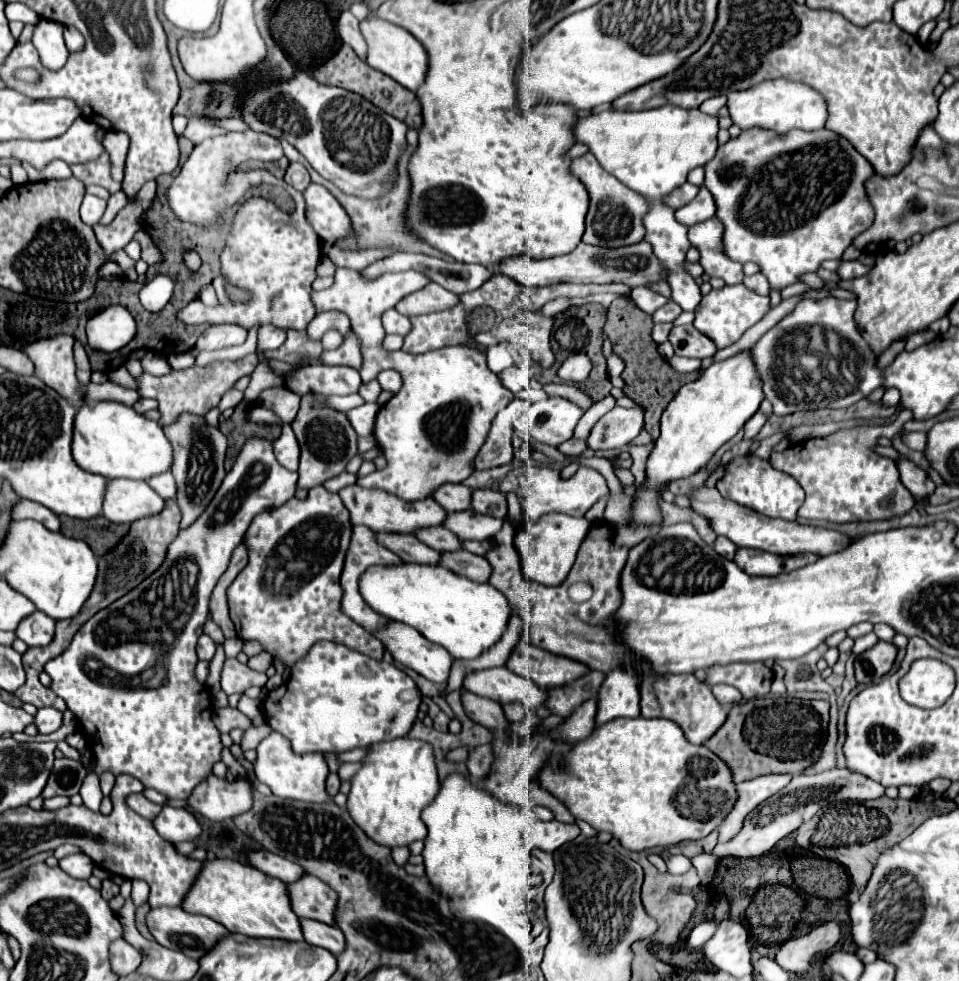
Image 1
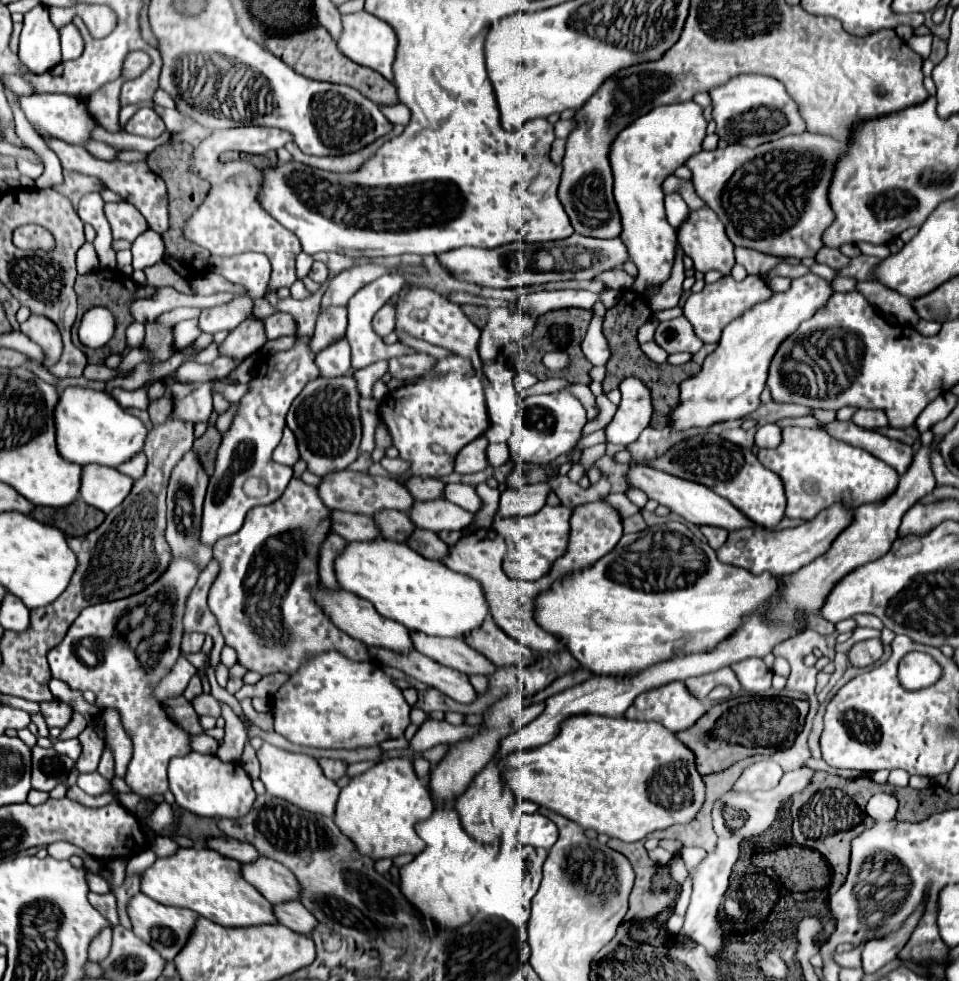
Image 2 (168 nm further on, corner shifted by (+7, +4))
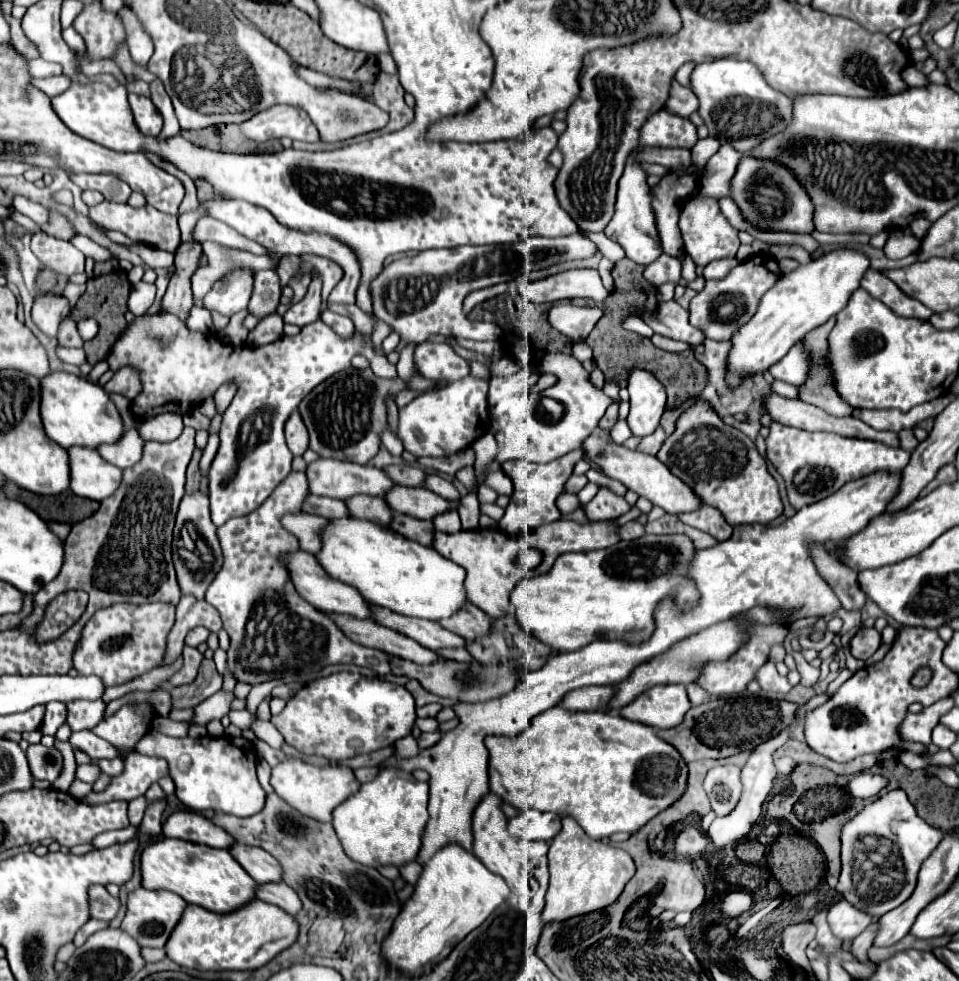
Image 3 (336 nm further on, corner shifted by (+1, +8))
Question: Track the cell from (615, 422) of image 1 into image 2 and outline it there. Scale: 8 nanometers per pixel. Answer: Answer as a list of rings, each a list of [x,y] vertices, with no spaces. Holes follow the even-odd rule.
[[[625,378],[619,386],[623,398],[617,406],[613,420],[605,428],[607,442],[627,446],[639,438],[651,420],[651,396],[649,390],[637,378]]]

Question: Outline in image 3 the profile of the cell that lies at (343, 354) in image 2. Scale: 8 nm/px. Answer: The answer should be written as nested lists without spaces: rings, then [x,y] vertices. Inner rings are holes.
[[[325,310],[325,312],[321,314],[321,320],[323,320],[325,324],[329,324],[339,336],[343,336],[343,338],[351,338],[353,328],[355,328],[351,318],[341,316],[341,314],[335,314],[335,312],[331,312],[331,310]]]

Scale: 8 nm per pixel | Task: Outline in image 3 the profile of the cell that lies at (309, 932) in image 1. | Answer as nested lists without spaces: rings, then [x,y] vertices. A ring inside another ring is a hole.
[[[285,882],[259,884],[259,900],[275,904],[275,906],[279,906],[281,910],[285,910],[291,916],[295,916],[301,910],[299,896]]]

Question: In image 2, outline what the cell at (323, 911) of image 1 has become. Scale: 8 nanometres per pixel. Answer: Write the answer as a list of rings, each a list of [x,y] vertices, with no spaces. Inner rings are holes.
[[[259,858],[259,862],[243,864],[243,876],[271,904],[301,900],[301,884],[295,874],[271,858]]]

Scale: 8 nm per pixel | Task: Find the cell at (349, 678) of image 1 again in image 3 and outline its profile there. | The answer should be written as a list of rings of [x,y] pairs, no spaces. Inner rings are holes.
[[[337,672],[337,674],[331,674],[327,678],[321,678],[321,680],[315,680],[311,682],[307,688],[301,688],[291,700],[287,700],[285,708],[281,714],[277,716],[271,716],[271,722],[273,726],[283,734],[285,742],[289,746],[293,746],[295,750],[299,750],[301,754],[305,756],[323,756],[323,758],[329,758],[329,760],[347,760],[347,758],[353,758],[357,754],[369,754],[369,752],[375,752],[379,748],[385,748],[385,746],[391,746],[395,744],[399,738],[405,738],[407,734],[411,734],[411,728],[415,724],[415,700],[413,696],[407,692],[405,686],[399,686],[399,684],[393,684],[393,682],[385,682],[385,680],[379,680],[379,678],[367,678],[363,674],[353,674],[353,672]]]

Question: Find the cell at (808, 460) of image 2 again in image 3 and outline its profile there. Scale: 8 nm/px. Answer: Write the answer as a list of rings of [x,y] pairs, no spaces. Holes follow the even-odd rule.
[[[771,422],[771,432],[767,436],[767,460],[783,476],[789,502],[797,510],[831,496],[843,484],[875,470],[899,472],[907,466],[909,456],[911,454],[899,446],[883,446],[881,442],[845,438],[831,432],[807,432],[779,422]]]

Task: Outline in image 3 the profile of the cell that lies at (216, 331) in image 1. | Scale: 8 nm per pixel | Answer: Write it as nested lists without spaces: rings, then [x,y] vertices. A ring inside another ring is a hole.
[[[239,268],[219,278],[205,294],[205,308],[217,310],[225,316],[233,316],[235,312],[247,308],[253,290],[253,276],[253,270]]]

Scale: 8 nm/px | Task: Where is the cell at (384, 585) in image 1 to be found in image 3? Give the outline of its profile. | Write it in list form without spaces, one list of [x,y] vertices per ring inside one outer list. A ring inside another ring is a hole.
[[[345,518],[343,522],[327,520],[323,550],[315,554],[331,578],[359,590],[365,602],[385,606],[405,616],[441,620],[455,614],[465,604],[465,570],[443,558],[431,546],[419,546],[387,526],[367,520]]]

